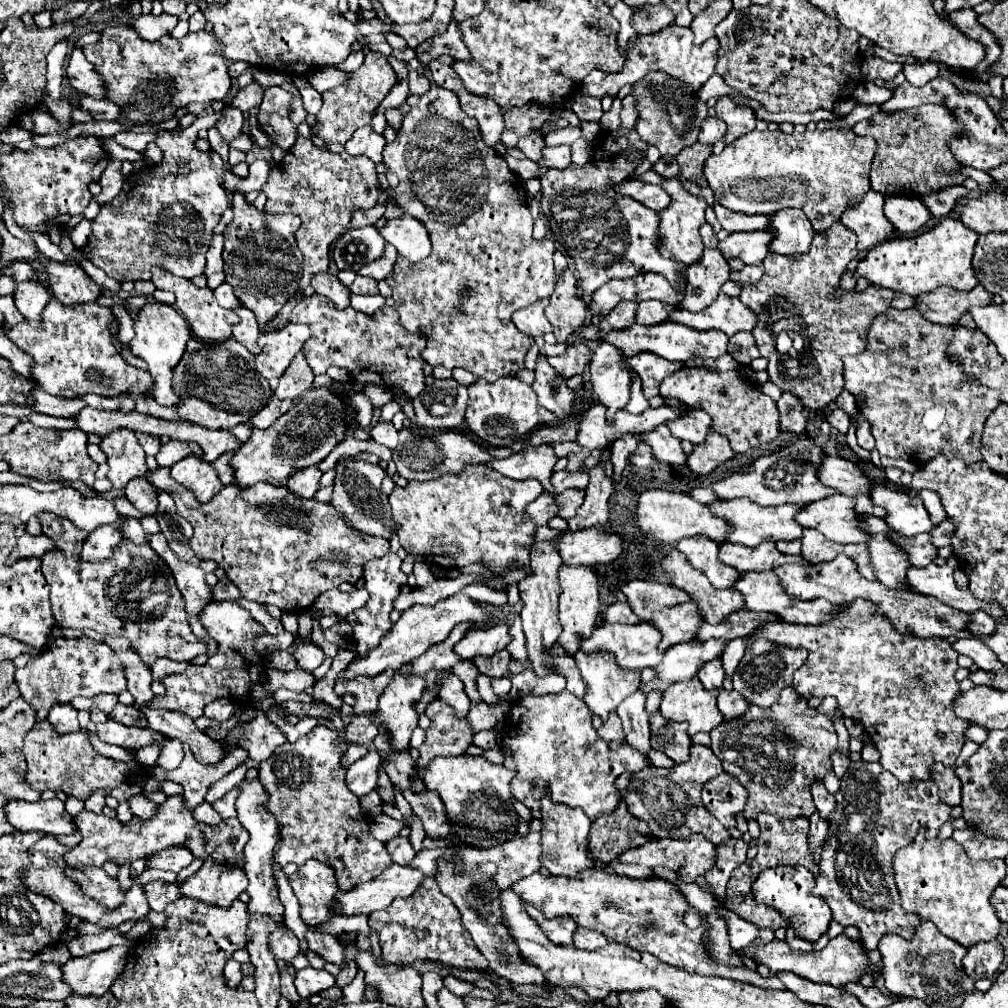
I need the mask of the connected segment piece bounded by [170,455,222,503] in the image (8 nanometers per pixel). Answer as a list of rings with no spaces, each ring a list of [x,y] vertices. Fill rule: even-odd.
[[[194,455],[178,461],[170,469],[170,475],[182,487],[188,487],[190,491],[194,491],[194,495],[200,503],[210,501],[222,487],[222,483],[220,483],[216,471],[212,469],[212,465],[206,463],[200,457],[194,457]]]

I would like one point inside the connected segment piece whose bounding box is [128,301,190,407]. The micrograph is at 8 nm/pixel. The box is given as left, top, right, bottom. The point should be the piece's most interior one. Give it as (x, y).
(161, 332)

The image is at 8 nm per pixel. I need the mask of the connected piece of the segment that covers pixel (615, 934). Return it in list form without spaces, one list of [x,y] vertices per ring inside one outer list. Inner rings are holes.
[[[588,869],[580,873],[580,879],[568,879],[564,875],[544,877],[542,873],[534,873],[528,879],[520,879],[518,883],[514,883],[512,891],[522,901],[542,911],[544,917],[570,917],[576,921],[578,927],[600,931],[610,941],[628,945],[638,951],[648,951],[656,955],[660,961],[668,965],[676,965],[684,971],[698,973],[698,975],[732,977],[768,989],[784,989],[782,981],[774,975],[764,979],[756,971],[750,971],[746,967],[728,969],[720,963],[714,963],[704,953],[704,945],[702,945],[702,933],[706,929],[706,921],[702,921],[698,931],[692,931],[684,925],[682,917],[690,905],[684,899],[684,895],[680,895],[674,889],[670,881],[658,877],[640,881],[640,879],[618,877],[616,873],[608,875],[606,871]]]

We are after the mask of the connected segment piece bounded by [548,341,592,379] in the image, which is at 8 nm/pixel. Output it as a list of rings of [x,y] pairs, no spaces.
[[[574,341],[568,345],[566,353],[564,355],[558,355],[558,357],[548,357],[548,363],[560,373],[564,375],[566,379],[572,377],[572,375],[580,375],[586,365],[588,365],[588,359],[592,357],[592,351],[586,343],[582,341]]]

